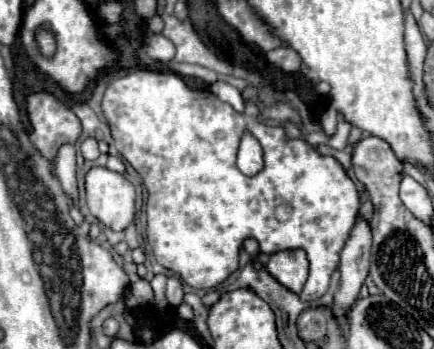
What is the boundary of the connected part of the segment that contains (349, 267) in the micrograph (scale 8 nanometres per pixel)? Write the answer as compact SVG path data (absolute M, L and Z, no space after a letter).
M358 215L350 237L340 255L340 291L334 295L332 311L336 317L346 317L350 305L356 301L364 279L368 277L368 263L370 263L370 243L372 231L368 219Z

